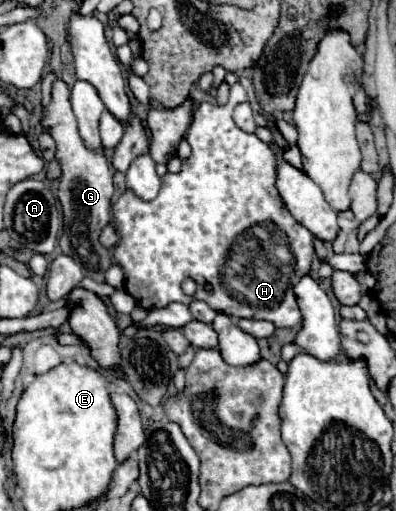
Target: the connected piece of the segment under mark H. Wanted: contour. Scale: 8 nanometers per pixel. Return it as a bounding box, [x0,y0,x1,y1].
[113,83,313,327]

